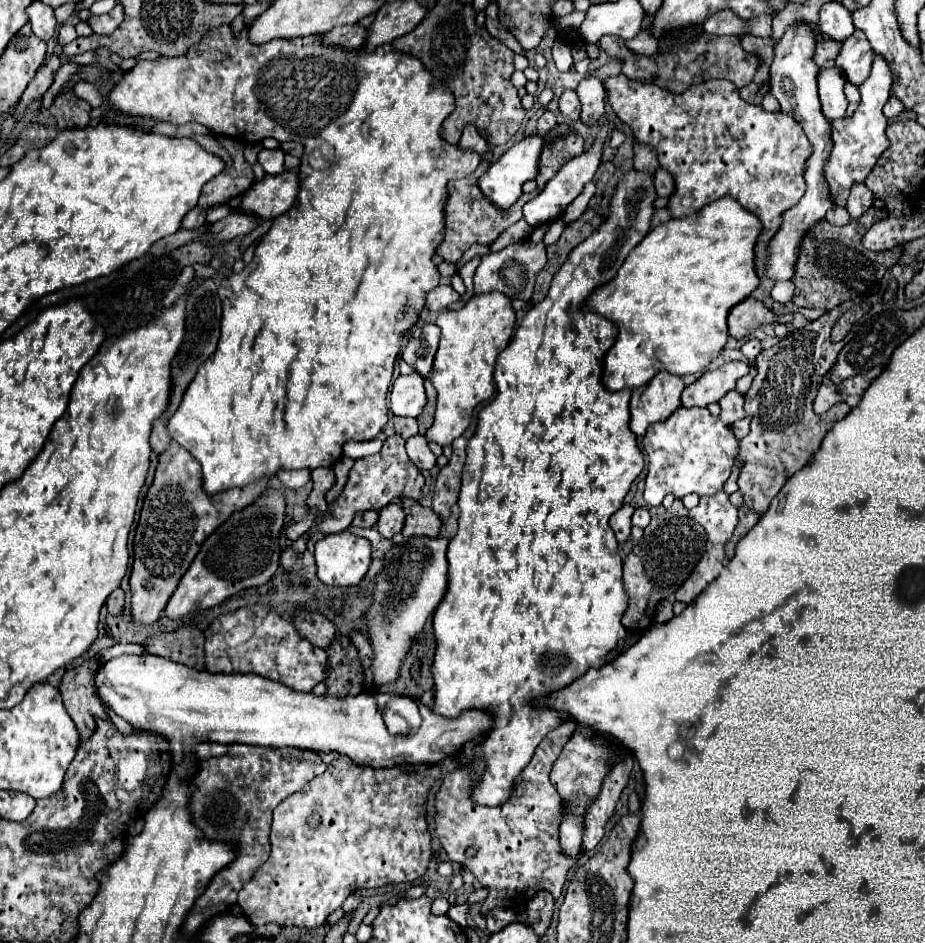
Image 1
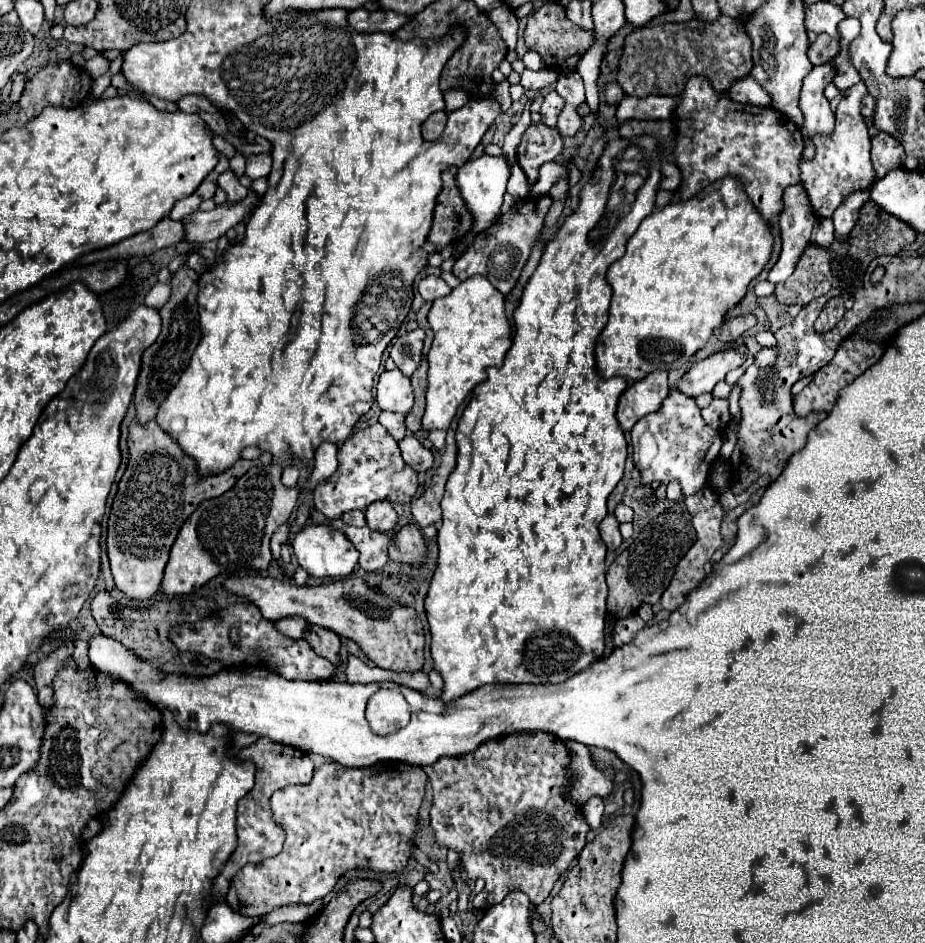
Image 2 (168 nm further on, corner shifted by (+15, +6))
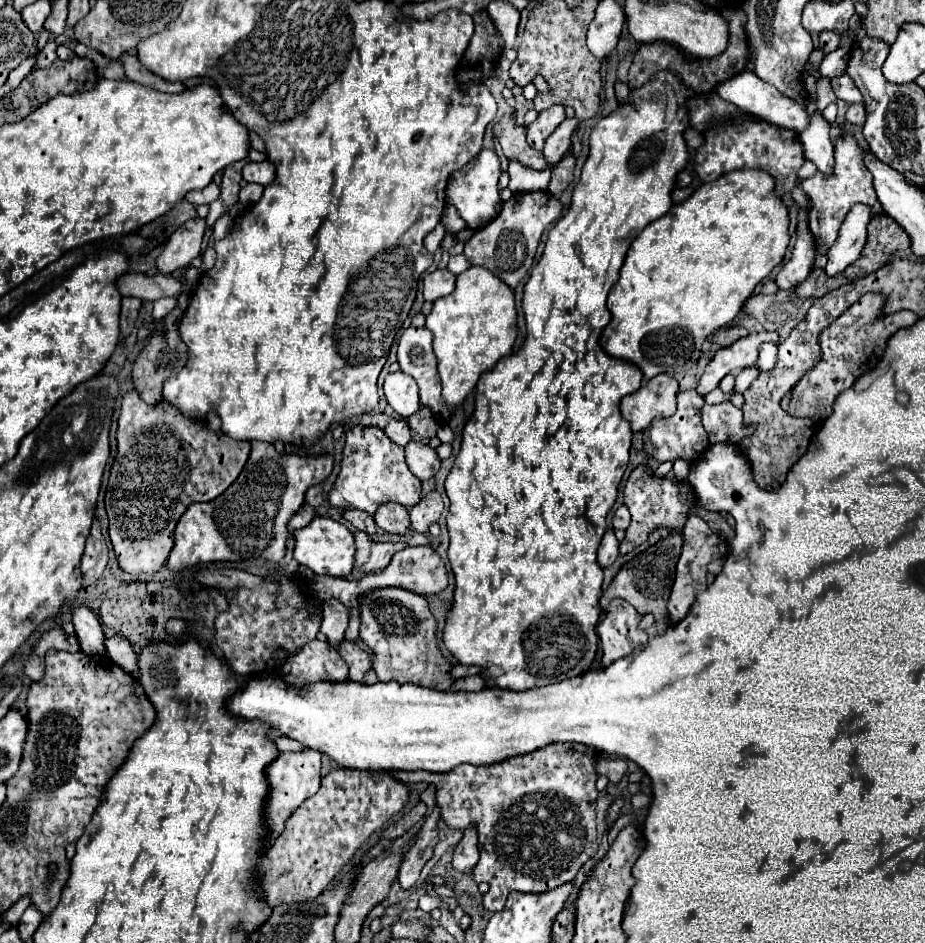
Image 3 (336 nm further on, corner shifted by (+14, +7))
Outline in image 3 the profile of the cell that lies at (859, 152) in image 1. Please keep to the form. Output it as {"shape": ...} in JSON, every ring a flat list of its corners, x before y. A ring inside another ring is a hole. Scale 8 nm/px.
{"shape":[[842,132,840,138,836,140,836,156,834,156,836,164,834,164,832,174,824,174,824,172,818,170,812,178,806,178,806,180,800,182,802,190,806,192,806,196,810,200,808,218,810,218,810,230,816,238,818,254,822,254,824,250,828,250,832,246,832,242,838,236,838,228,840,228,844,216,848,214,848,210,854,204,858,204,858,202,870,204,872,206,872,216,882,214,882,206,878,204,876,192,872,188,872,174,866,168,862,156,864,156,864,148,858,144,854,134,852,132]]}

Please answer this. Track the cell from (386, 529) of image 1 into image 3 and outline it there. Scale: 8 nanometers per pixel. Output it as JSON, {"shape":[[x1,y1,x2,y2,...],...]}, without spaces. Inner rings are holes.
{"shape":[[386,502,378,506,374,514,374,522,380,530,390,532,390,534,406,534,410,530,408,510,396,502]]}

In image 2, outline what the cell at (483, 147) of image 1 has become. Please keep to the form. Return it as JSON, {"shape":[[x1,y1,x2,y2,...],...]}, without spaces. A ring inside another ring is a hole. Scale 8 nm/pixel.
{"shape":[[450,89,445,93,445,112,447,113,461,108,470,99,470,95,466,91,464,92,463,89]]}

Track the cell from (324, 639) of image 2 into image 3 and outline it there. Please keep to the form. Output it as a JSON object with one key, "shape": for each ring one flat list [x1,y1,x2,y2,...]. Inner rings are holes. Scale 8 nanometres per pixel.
{"shape":[[342,640,338,646,338,654,344,658,344,662,350,668,350,680,354,682,362,682,364,672,368,672,372,668,372,660,370,654,366,650,362,650,358,644]]}

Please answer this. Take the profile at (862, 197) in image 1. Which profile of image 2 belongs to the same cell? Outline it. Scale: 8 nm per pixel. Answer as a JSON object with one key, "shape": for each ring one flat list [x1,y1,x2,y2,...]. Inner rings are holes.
{"shape":[[857,191,849,195,849,199,835,211,833,223,835,223,835,239,845,243,851,237,851,231,857,225,857,217,861,211,861,205,869,199,869,191]]}

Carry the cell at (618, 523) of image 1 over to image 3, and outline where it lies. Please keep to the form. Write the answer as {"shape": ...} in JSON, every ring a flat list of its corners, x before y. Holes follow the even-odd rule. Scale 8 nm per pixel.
{"shape":[[608,528,602,542,600,542,600,548,598,548,598,564,602,568,610,566,618,558,618,546,620,546,620,542,614,536,614,528]]}

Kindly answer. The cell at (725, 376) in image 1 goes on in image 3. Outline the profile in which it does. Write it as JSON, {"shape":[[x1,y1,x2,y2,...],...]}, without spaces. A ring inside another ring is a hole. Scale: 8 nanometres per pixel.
{"shape":[[756,332,742,340,736,340,734,344,730,344,726,348,720,348,714,354,714,358,708,362,700,382,696,386,696,392,700,396,706,396,732,370,754,366,758,360,758,348,762,342,778,342,778,334,776,332]]}

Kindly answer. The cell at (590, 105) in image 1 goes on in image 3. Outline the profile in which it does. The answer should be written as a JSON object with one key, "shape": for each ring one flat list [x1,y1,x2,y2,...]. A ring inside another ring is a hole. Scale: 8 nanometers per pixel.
{"shape":[[566,118,554,132,552,136,546,140,544,144,544,156,546,160,554,166,570,148,572,144,572,134,578,128,578,120,576,118]]}

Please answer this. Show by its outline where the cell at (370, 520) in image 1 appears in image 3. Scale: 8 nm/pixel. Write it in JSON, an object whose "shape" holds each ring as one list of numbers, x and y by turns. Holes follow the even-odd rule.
{"shape":[[346,510,342,516,344,516,356,530,362,530,362,532,368,532,368,534,374,534,374,532,376,532,376,524,374,524,372,516,366,514,366,512]]}

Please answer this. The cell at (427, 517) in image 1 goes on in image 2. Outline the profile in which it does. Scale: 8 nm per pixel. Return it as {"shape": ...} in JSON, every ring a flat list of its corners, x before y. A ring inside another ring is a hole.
{"shape":[[403,525,397,535,391,541,391,559,401,563,401,565,411,565,411,567,421,567,427,557,427,545,425,537,415,525]]}

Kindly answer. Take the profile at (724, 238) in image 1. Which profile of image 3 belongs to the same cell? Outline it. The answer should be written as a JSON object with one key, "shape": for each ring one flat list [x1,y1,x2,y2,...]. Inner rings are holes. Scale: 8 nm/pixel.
{"shape":[[732,170,732,172,722,174,714,182,702,184,690,198,686,198,680,204,674,204,662,218,650,222,638,234,638,238,632,242,632,246,628,250,628,256,624,260,624,266,620,268,620,280,616,282,616,286,612,288,610,296,608,296,608,310,612,312,612,320,610,320,610,324,604,328,604,332,600,336,600,346,604,348,604,352,608,356,612,356,612,358,626,360,626,362,638,366,646,380,650,380,650,378,654,378,658,374,674,376,678,372,690,370,696,364,696,360,700,358,700,346,706,340,706,336,712,334,714,330,726,326,726,324,730,324,738,316,738,312,742,310,744,302,750,298,750,294,758,286,758,282,764,280,772,272,772,268,782,262,786,246,790,242,788,224,790,224,788,222,788,210,786,210,784,202,778,196,774,196,774,178,768,172,760,172,760,170]]}

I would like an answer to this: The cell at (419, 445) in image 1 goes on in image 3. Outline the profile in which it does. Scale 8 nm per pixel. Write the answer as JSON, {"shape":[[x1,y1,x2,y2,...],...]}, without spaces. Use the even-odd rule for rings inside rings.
{"shape":[[410,440,404,450,406,450,406,464,416,478,428,480,440,470,440,458,436,450,430,448,428,444,420,440]]}

